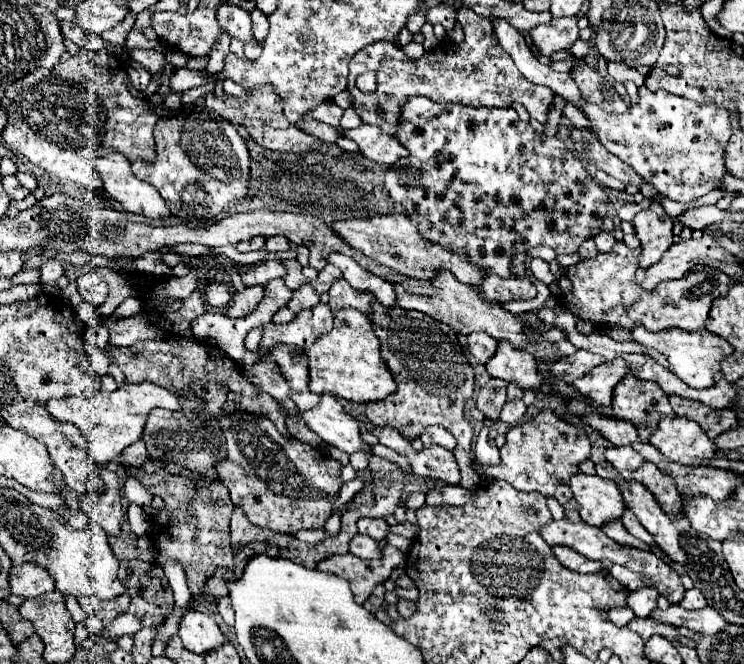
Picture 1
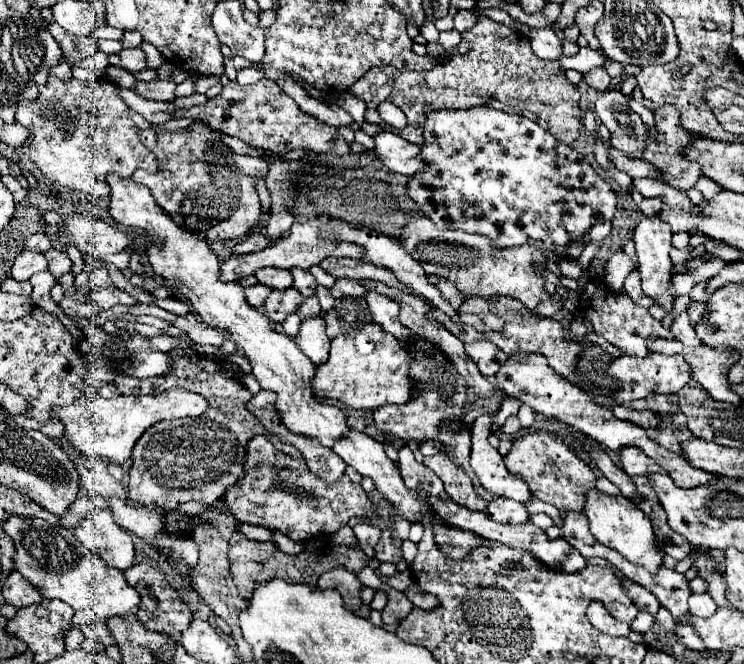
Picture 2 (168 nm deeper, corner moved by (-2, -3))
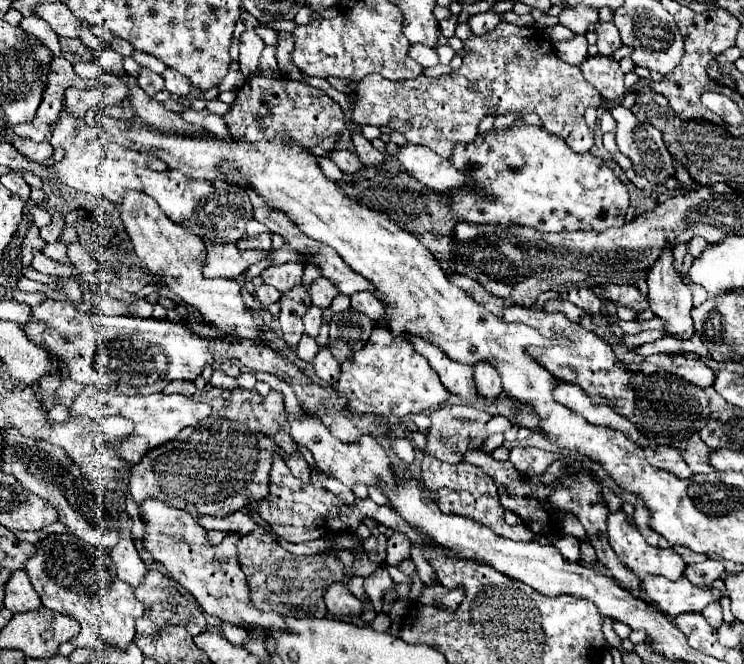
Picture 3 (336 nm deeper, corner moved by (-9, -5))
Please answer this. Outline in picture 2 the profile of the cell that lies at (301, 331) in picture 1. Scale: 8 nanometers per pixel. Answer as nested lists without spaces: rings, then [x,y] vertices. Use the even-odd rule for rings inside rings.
[[[309,316],[301,322],[299,334],[293,338],[295,344],[313,360],[313,364],[323,364],[329,356],[329,336],[325,332],[325,318]]]

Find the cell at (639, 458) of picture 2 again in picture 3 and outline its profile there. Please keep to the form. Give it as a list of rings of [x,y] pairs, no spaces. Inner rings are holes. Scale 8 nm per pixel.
[[[658,446],[656,450],[644,448],[644,454],[646,454],[646,460],[648,460],[652,466],[670,470],[672,474],[676,474],[676,476],[680,476],[680,478],[688,478],[688,476],[694,474],[694,472],[690,470],[690,466],[686,464],[686,460],[682,458],[682,452],[680,452],[678,448],[672,448],[672,446]]]

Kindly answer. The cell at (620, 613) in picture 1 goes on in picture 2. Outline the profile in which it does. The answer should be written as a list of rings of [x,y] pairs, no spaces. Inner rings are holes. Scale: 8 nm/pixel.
[[[591,602],[589,604],[587,618],[599,632],[605,632],[605,634],[611,634],[611,636],[629,636],[631,634],[631,624],[613,618],[601,602]]]

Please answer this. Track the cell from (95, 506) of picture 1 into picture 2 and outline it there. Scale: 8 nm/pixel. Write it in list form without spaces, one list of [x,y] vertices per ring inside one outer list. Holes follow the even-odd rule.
[[[109,510],[89,512],[77,522],[73,532],[91,552],[107,560],[109,566],[119,570],[133,566],[135,548],[131,534],[113,522]]]

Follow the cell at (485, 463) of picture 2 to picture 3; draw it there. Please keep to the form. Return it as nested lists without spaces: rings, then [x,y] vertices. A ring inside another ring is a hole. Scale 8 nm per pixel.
[[[492,416],[492,420],[488,422],[488,434],[496,434],[496,432],[506,432],[508,428],[512,428],[512,422],[504,416]]]

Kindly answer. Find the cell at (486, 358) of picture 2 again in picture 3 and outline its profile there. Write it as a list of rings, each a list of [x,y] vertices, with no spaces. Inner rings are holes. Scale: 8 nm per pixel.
[[[474,366],[474,382],[478,388],[478,394],[484,396],[490,402],[496,402],[502,394],[502,386],[500,386],[500,376],[496,374],[496,370],[492,370],[492,366]]]

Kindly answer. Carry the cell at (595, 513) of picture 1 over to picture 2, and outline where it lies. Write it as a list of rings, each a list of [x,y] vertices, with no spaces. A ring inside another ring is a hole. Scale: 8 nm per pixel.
[[[597,488],[589,490],[585,496],[585,514],[589,518],[591,534],[605,546],[617,550],[627,560],[635,564],[643,564],[649,572],[655,572],[663,564],[663,556],[655,550],[655,536],[651,528],[651,520],[633,504],[633,500],[625,496],[611,496]]]

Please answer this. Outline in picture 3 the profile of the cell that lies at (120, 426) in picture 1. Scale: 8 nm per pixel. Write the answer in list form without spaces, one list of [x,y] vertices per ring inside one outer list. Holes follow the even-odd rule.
[[[136,394],[136,396],[108,396],[102,402],[92,402],[92,400],[82,402],[78,398],[74,400],[70,412],[78,416],[88,416],[94,420],[100,420],[104,416],[122,416],[122,418],[134,420],[134,434],[122,442],[112,442],[114,444],[112,448],[116,450],[116,454],[120,454],[120,458],[136,464],[142,460],[142,456],[148,450],[176,440],[180,430],[188,426],[196,426],[200,420],[204,420],[210,414],[210,406],[202,402],[192,402],[182,394],[148,394],[148,396]]]

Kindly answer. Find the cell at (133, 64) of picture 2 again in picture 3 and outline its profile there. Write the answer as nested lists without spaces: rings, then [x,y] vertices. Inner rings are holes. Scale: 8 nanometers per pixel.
[[[106,48],[96,62],[100,62],[102,72],[110,72],[110,70],[120,70],[122,68],[122,56],[118,52],[110,50],[110,48]]]

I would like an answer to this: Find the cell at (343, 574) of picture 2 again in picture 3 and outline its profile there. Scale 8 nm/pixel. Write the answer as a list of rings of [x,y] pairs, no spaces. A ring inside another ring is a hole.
[[[332,584],[328,586],[324,594],[324,602],[328,606],[328,612],[334,616],[360,616],[362,602],[354,598],[344,584]]]

